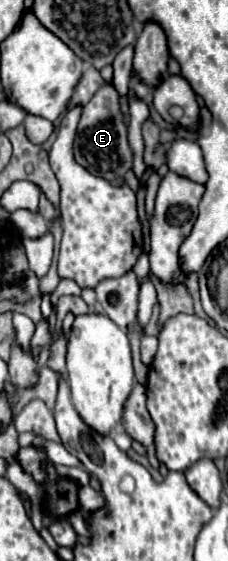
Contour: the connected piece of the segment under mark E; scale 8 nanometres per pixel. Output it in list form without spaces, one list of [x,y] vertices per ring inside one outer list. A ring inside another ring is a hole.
[[[104,83],[94,97],[82,107],[82,117],[78,123],[76,139],[74,139],[74,157],[76,161],[90,169],[102,171],[102,177],[114,185],[126,185],[126,173],[132,171],[132,149],[128,145],[126,133],[126,113],[122,111],[122,99],[114,87],[114,83]]]

